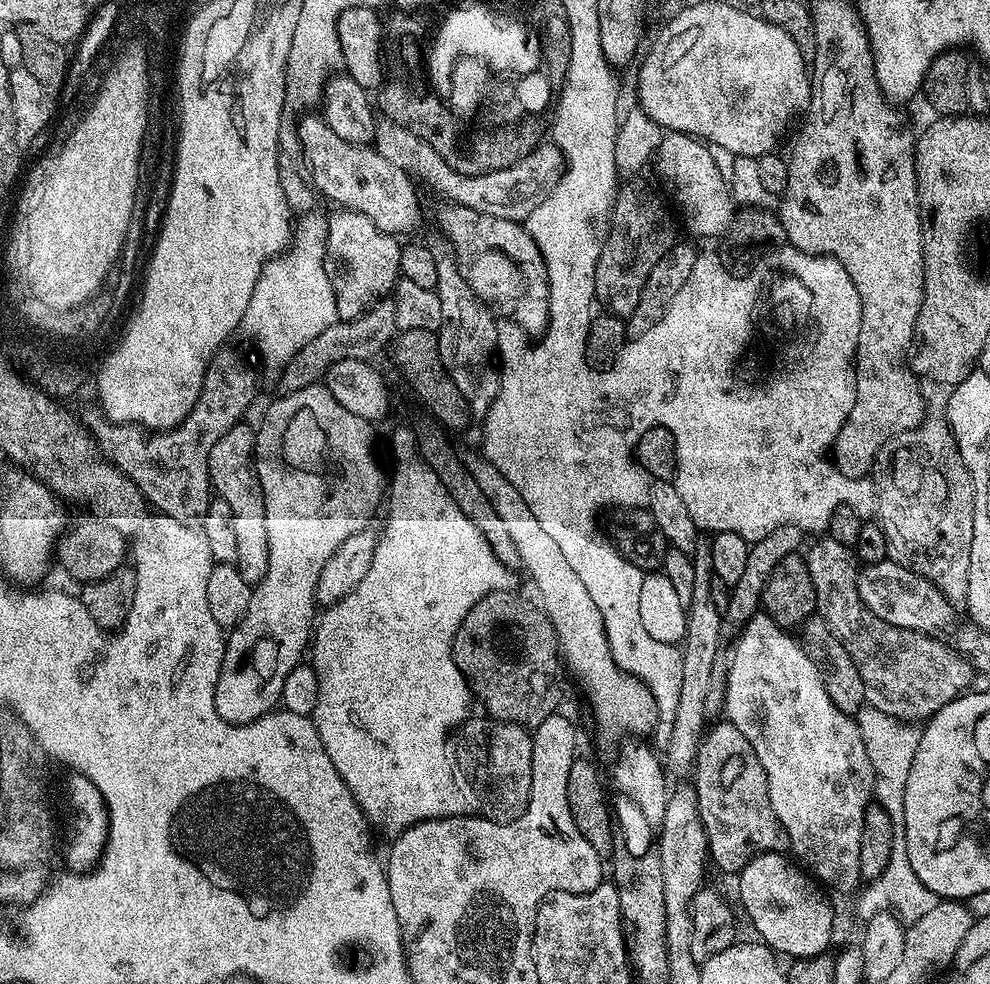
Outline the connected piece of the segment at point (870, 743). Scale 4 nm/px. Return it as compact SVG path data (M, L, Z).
M867 706L855 713L854 719L862 734L862 746L866 746L866 758L870 758L875 803L880 804L882 810L886 810L890 826L894 828L894 850L890 850L890 862L886 862L886 870L882 870L882 874L876 880L867 881L859 889L855 897L856 912L864 922L880 912L891 912L897 920L909 925L922 918L922 914L934 910L938 899L926 886L922 886L922 882L918 882L918 876L910 866L910 854L906 854L904 837L906 778L910 778L910 766L914 766L914 750L918 750L921 729L911 723L895 720L893 716L882 714L882 710Z

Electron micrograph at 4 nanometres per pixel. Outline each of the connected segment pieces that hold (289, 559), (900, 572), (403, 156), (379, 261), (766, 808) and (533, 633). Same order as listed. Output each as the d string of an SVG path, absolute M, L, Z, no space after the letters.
M323 383L311 384L302 390L285 392L279 398L281 400L276 400L269 406L268 413L265 414L260 428L258 424L256 454L254 457L256 476L260 479L264 505L266 506L266 542L268 543L266 574L254 585L250 606L246 610L246 614L238 621L235 628L227 633L224 657L222 658L222 670L218 674L218 686L214 690L214 706L221 718L231 724L242 724L245 726L252 726L257 722L263 721L260 719L275 704L277 706L281 703L283 684L286 682L287 676L302 664L314 635L314 621L318 616L316 587L322 574L322 566L326 566L326 562L330 562L334 550L338 550L338 546L342 546L342 542L346 542L346 538L350 538L354 534L358 534L368 528L364 520L368 520L368 512L372 512L372 504L379 504L386 496L386 472L380 469L380 464L376 461L376 448L372 445L373 425L369 421L358 418L358 414L350 414L350 410L346 410L346 406L342 406L338 402L338 398L334 398L334 394Z
M890 559L863 565L856 578L856 589L870 614L878 614L882 622L890 622L890 626L895 628L936 636L944 634L940 632L946 631L956 620L957 609L943 596L942 591L926 578Z
M384 117L377 121L372 146L382 155L382 158L386 159L386 162L398 166L413 179L422 180L448 198L449 203L516 223L527 221L529 214L546 198L547 194L550 194L564 172L564 153L556 144L546 140L537 144L534 151L512 166L488 171L486 174L462 174L460 171L455 171L424 139L418 138L412 131Z
M336 210L328 216L324 269L336 299L336 314L341 320L357 320L372 305L385 299L401 279L401 241L393 233L384 232L370 218L357 212Z
M721 722L704 732L696 750L694 787L702 826L708 835L711 863L724 872L739 874L751 860L764 852L777 851L782 844L782 829L770 806L766 770L746 742L742 730Z
M497 590L486 594L486 598L482 598L470 610L470 614L466 614L466 618L462 622L462 626L458 630L458 634L452 643L452 654L456 657L456 666L462 670L462 674L468 680L468 687L471 688L473 697L477 701L484 703L484 708L489 717L493 721L503 722L505 724L523 724L525 726L535 726L541 724L548 716L553 715L557 711L556 708L560 704L560 699L564 696L564 676L566 677L566 668L562 663L560 655L560 646L556 642L556 631L554 626L549 622L547 616L535 603L532 604L524 596L519 596L513 590Z

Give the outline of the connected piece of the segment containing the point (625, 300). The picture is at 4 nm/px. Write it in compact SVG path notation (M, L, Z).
M632 178L629 184L621 183L616 189L616 200L610 209L610 221L608 236L603 237L600 245L600 256L596 259L596 273L594 274L594 286L596 287L595 299L605 304L611 315L627 318L634 314L634 306L638 306L638 297L642 295L642 286L646 286L646 278L650 278L650 270L666 250L670 250L674 243L672 237L672 216L668 213L666 205L660 201L660 196L648 184Z

